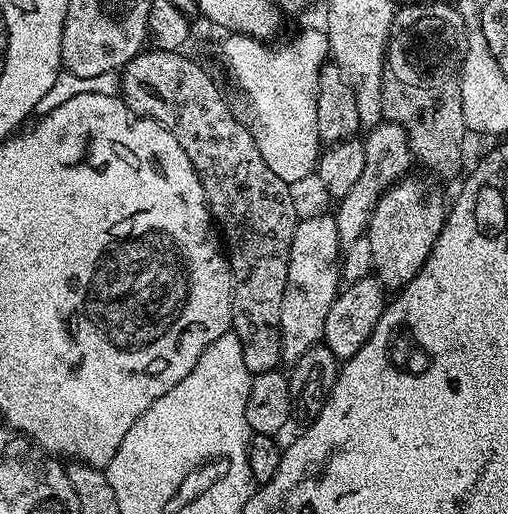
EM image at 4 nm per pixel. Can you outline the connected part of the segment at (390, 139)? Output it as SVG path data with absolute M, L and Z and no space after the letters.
M381 121L377 126L369 127L368 136L364 138L364 173L358 183L352 187L352 192L337 203L338 210L333 213L338 229L339 243L349 244L352 240L363 237L370 227L370 217L385 190L399 179L405 177L411 169L413 154L410 151L410 141L404 132L394 122Z

